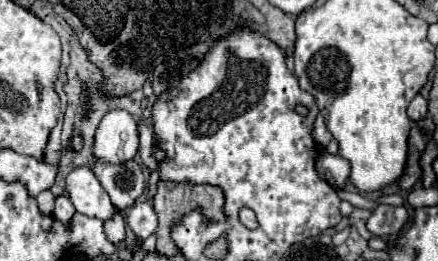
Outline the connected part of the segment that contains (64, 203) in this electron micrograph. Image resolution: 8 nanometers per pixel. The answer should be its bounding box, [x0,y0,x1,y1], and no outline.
[54,197,76,227]

